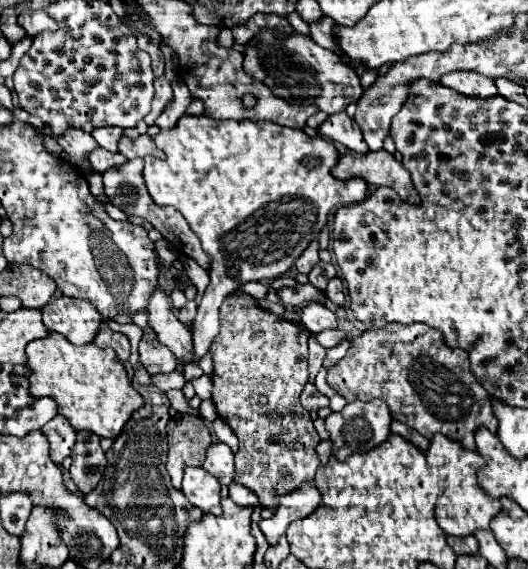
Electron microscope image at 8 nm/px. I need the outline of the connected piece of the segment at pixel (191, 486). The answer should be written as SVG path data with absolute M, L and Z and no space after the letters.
M203 467L185 469L181 491L203 513L213 513L213 515L221 513L221 505L219 505L221 485Z

